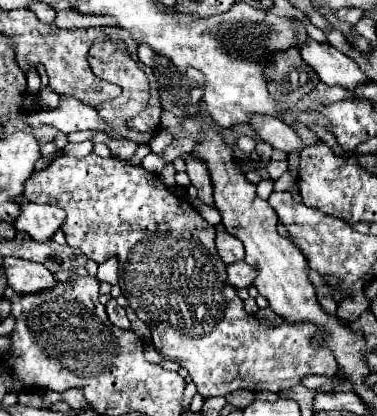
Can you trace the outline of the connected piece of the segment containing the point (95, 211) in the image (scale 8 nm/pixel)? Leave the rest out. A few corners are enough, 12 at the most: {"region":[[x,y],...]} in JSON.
{"region":[[60,153],[24,183],[204,399],[336,377],[314,323],[244,311],[158,175]]}

